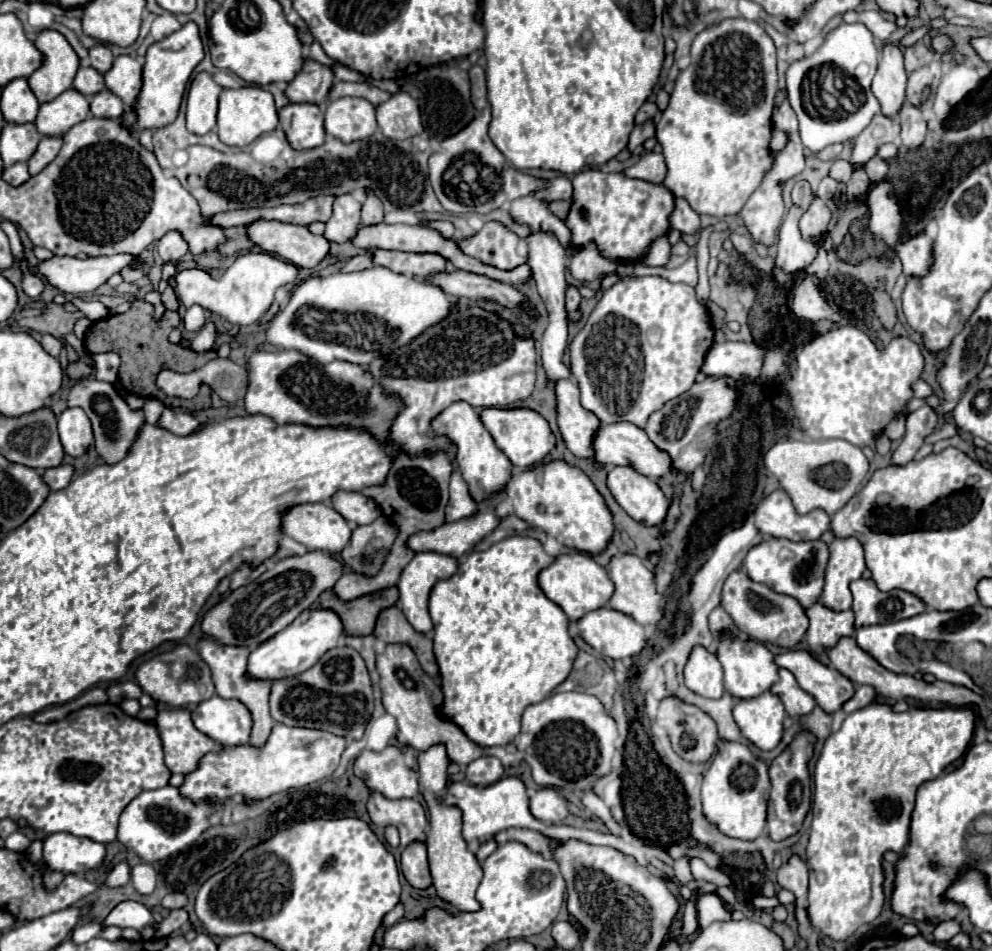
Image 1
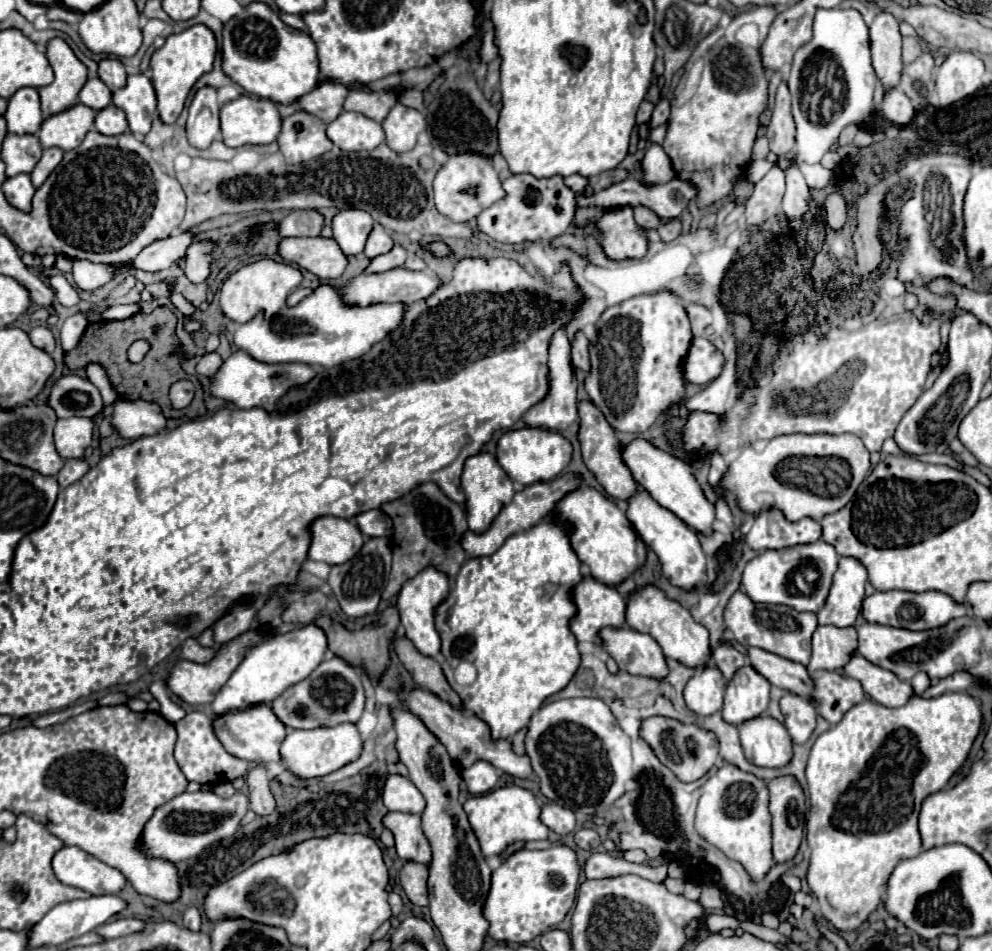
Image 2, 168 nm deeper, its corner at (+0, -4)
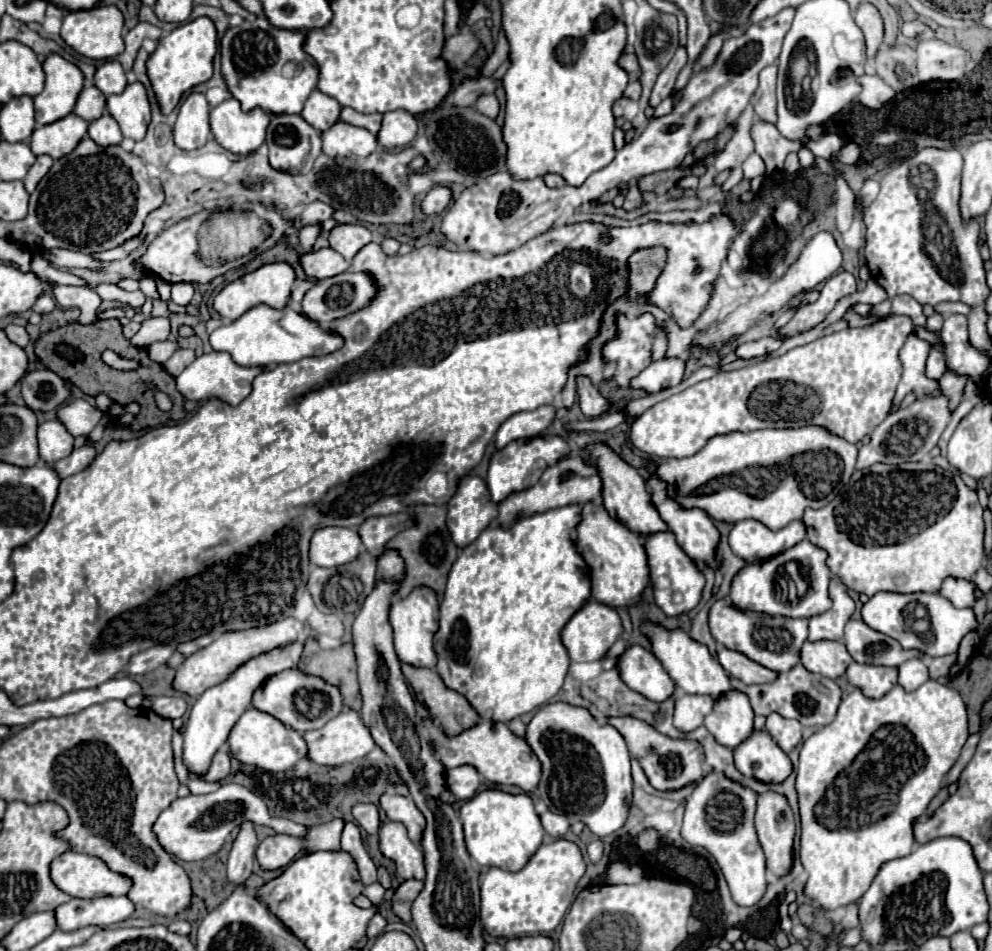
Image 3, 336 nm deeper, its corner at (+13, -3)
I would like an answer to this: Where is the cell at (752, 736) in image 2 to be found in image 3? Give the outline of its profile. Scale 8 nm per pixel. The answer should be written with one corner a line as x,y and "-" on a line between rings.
754,729
754,735
734,749
734,763
742,775
766,783
780,783
792,773
788,755
770,739
766,729

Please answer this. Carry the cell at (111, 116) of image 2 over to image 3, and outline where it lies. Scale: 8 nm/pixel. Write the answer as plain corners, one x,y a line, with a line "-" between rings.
104,113
102,119
94,119
94,123
88,123
88,135
102,147
116,145
122,141
120,127
118,127
116,119
108,113

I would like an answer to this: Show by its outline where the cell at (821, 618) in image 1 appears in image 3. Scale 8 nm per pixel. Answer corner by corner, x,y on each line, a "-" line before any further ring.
806,641
800,651
802,665
818,675
838,679
844,675
846,667
850,665
852,657
846,651
846,645
840,641

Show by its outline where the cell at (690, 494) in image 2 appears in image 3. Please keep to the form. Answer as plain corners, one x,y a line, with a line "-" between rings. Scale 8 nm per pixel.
646,479
646,485
654,499
654,507
658,507
658,513
662,515
662,519
666,519
666,525
676,535
678,545
688,553
688,557
694,563
708,563
714,567
716,565
714,553
716,553
716,547
720,541
720,533
714,527
712,519
706,515
706,511
698,511
696,507
694,507
694,511
682,511
682,507
678,507
678,503
670,503
670,495
666,495
666,483
662,483
662,479

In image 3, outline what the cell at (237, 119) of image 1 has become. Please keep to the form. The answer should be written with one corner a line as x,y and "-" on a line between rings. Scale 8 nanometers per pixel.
226,99
210,113
210,129
214,139
230,153
252,153
266,137
270,115
260,107
254,111
242,111
236,99

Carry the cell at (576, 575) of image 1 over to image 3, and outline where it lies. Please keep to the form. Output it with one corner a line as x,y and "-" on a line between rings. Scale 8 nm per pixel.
588,599
564,625
562,629
562,643
568,649
568,655
572,661
596,661
602,659
602,655
612,647
612,643
620,637
622,623
614,607
598,603
594,599

